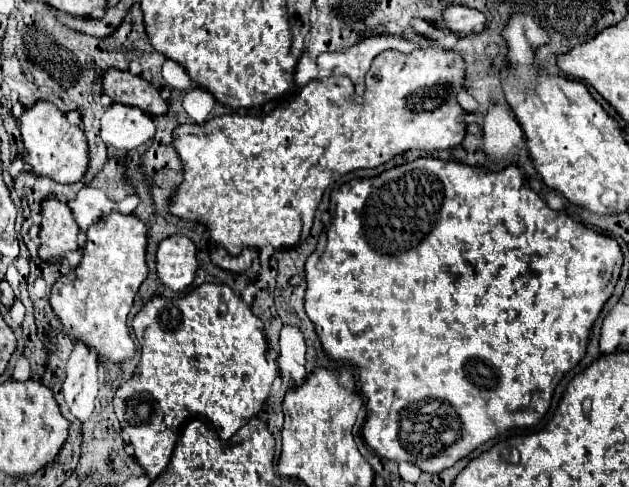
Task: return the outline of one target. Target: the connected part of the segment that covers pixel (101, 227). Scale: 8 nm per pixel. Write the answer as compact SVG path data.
M110 212L88 228L82 262L66 276L60 276L50 292L50 304L72 340L86 342L100 356L122 364L136 350L126 318L134 296L148 276L146 266L146 224L134 214Z

